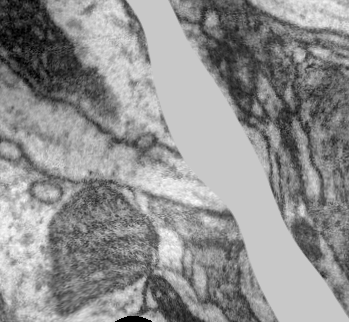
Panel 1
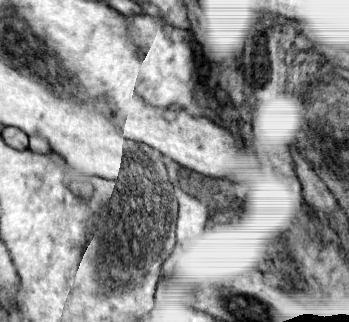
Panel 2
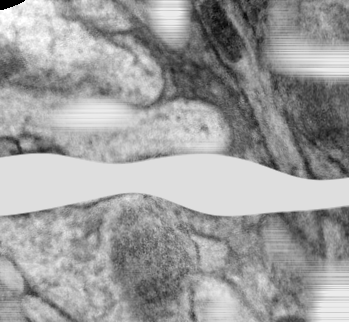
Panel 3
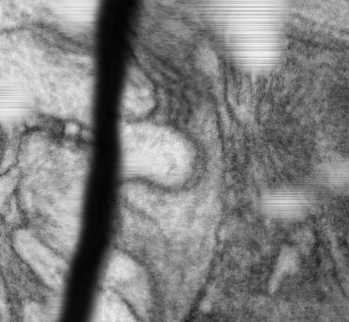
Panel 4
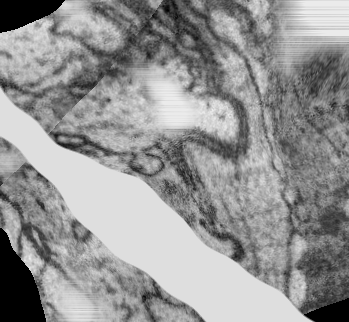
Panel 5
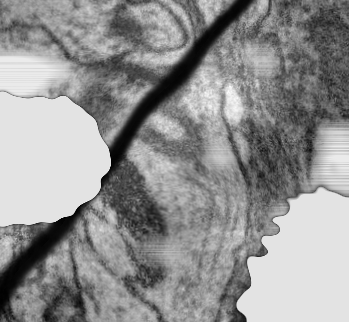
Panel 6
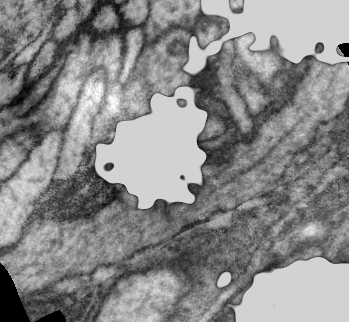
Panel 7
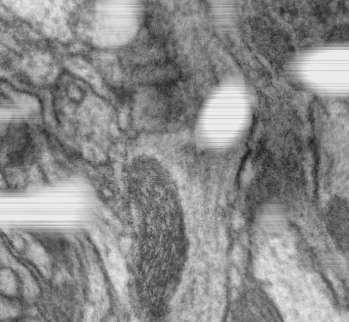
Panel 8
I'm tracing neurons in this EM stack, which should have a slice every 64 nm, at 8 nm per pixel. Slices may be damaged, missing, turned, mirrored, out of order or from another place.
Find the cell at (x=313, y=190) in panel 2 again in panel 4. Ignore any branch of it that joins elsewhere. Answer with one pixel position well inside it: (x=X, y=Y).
(x=302, y=238)

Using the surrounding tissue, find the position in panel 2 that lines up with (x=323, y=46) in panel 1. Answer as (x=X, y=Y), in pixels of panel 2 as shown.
(x=307, y=35)

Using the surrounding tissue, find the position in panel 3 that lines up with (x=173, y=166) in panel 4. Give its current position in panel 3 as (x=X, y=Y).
(x=207, y=130)

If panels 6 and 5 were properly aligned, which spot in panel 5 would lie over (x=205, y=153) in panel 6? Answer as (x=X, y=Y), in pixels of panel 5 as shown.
(x=241, y=136)

